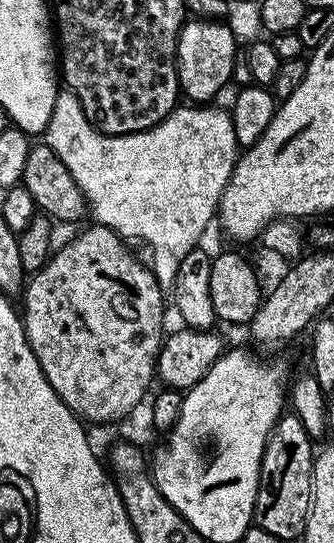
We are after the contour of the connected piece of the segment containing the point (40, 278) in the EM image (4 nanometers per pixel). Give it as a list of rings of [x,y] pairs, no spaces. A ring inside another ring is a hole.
[[[90,227],[85,229],[80,236],[73,237],[60,252],[58,249],[44,263],[43,267],[26,281],[25,291],[21,296],[21,301],[23,300],[21,319],[29,346],[37,358],[37,362],[49,382],[49,386],[53,386],[53,390],[57,390],[57,394],[65,402],[65,406],[69,406],[71,412],[74,412],[76,416],[87,422],[118,422],[133,410],[133,406],[144,400],[148,395],[147,387],[150,386],[151,379],[153,381],[156,379],[159,349],[163,347],[165,339],[165,333],[162,328],[162,312],[165,305],[165,299],[163,299],[164,289],[159,286],[150,286],[151,288],[115,288],[119,284],[119,280],[115,276],[127,276],[130,272],[137,271],[139,264],[131,257],[130,250],[126,248],[128,245],[112,228]]]

